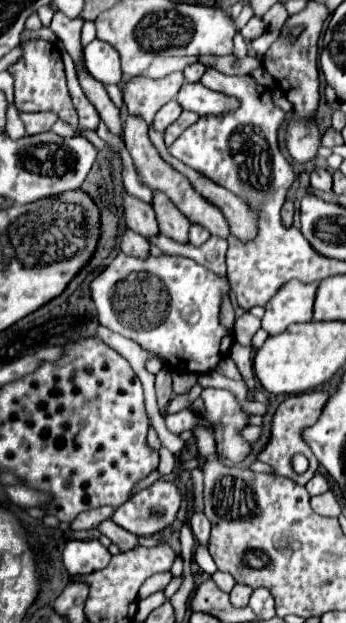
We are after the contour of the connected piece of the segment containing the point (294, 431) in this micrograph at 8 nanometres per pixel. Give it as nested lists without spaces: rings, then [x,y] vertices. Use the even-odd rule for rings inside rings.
[[[315,391],[309,398],[309,406],[308,393],[291,395],[285,399],[275,412],[273,428],[271,428],[271,440],[269,440],[269,444],[265,446],[265,450],[259,454],[259,460],[265,462],[265,464],[269,464],[269,466],[273,466],[277,474],[291,478],[291,480],[295,480],[297,484],[307,484],[307,482],[313,478],[319,462],[317,462],[317,458],[313,456],[313,452],[309,450],[309,446],[305,444],[305,440],[301,438],[301,432],[303,432],[303,428],[309,428],[309,426],[313,426],[313,424],[317,422],[317,418],[319,418],[319,414],[321,414],[323,404],[327,402],[327,398],[329,398],[329,394],[327,394],[326,391]],[[295,454],[303,454],[303,456],[309,460],[309,470],[307,470],[307,472],[297,474],[297,472],[293,470],[291,460],[293,460]]]

